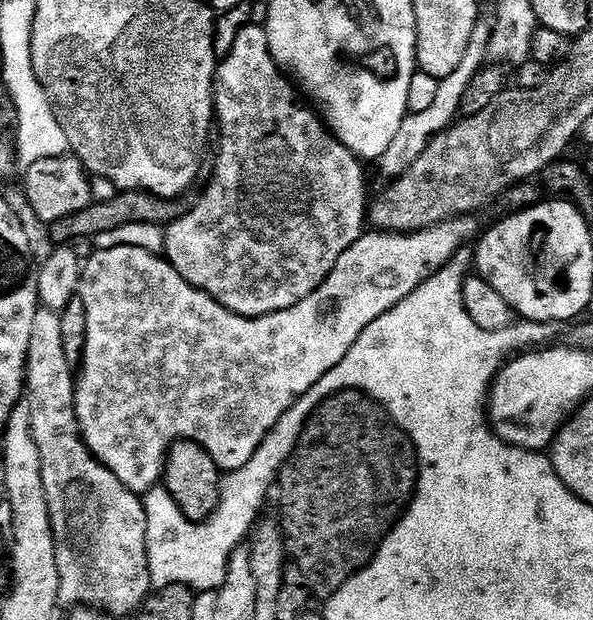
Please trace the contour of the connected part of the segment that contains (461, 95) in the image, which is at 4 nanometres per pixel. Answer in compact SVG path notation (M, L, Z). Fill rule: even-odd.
M487 26L483 27L476 27L473 38L469 42L469 50L463 61L457 66L457 70L453 70L453 74L440 79L437 98L433 98L429 110L408 112L407 117L401 122L397 134L393 137L393 142L389 142L389 150L385 150L385 154L381 157L381 165L383 164L383 172L387 178L398 178L404 172L408 172L413 162L417 162L417 158L425 154L429 142L433 142L433 138L442 136L455 123L460 115L459 107L465 98L465 90L469 90L469 82L473 82L480 68L484 67L485 57L488 55L488 40L492 29Z

